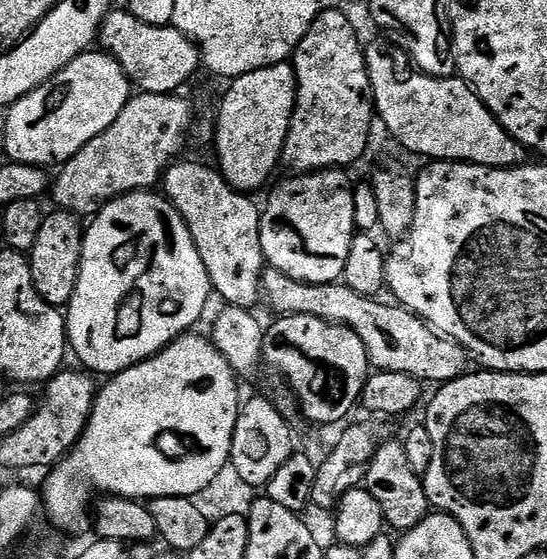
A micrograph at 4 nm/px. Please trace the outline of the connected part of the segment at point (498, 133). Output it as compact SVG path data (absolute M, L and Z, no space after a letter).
M372 48L366 49L365 69L371 80L376 117L403 149L422 154L425 160L473 162L477 166L508 168L526 161L525 147L502 128L464 78L401 74L400 64L391 55Z

